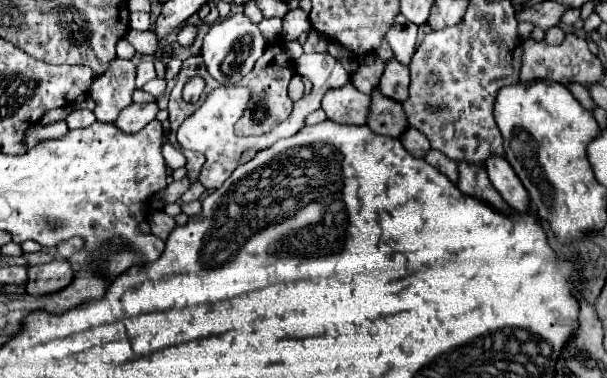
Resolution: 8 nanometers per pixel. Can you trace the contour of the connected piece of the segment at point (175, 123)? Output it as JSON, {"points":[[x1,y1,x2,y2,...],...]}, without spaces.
{"points":[[176,83,174,89,172,89,172,93,170,93,170,105,168,105,170,125,172,125,172,129,170,129,170,137,176,135,178,127,182,125,182,121,184,121,186,117,190,117,190,115,194,113,194,109,196,109,194,103,186,103,186,101,182,99,182,89,184,89,184,85]]}

